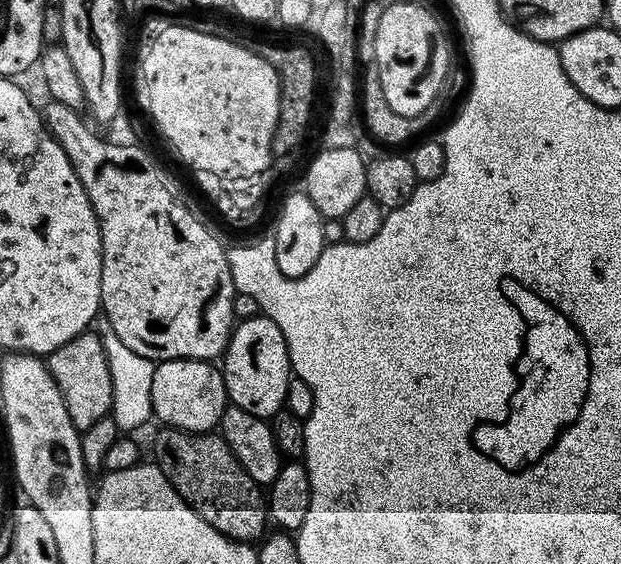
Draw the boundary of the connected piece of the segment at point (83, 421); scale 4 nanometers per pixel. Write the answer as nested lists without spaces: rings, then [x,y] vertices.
[[[93,330],[81,332],[70,342],[46,355],[46,368],[51,374],[67,406],[71,422],[79,432],[110,415],[113,407],[113,383],[100,335]]]

